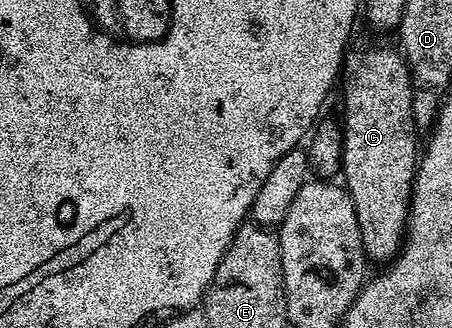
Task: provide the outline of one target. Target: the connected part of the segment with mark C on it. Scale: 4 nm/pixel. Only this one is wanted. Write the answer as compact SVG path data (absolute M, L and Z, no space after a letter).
M391 48L348 51L341 69L341 88L342 84L341 180L353 198L353 210L357 210L357 226L361 226L361 242L368 261L386 261L387 252L395 254L402 249L409 227L417 167L416 89L406 60Z

